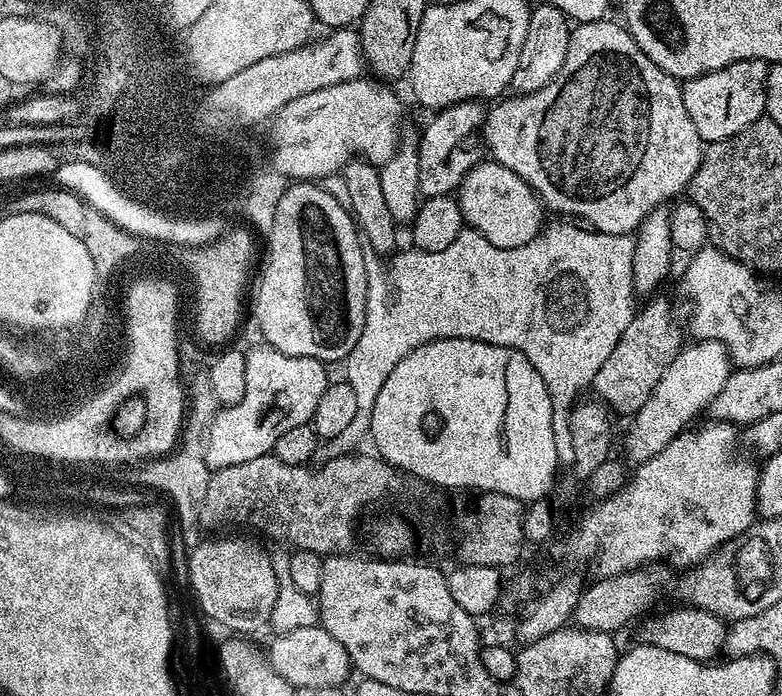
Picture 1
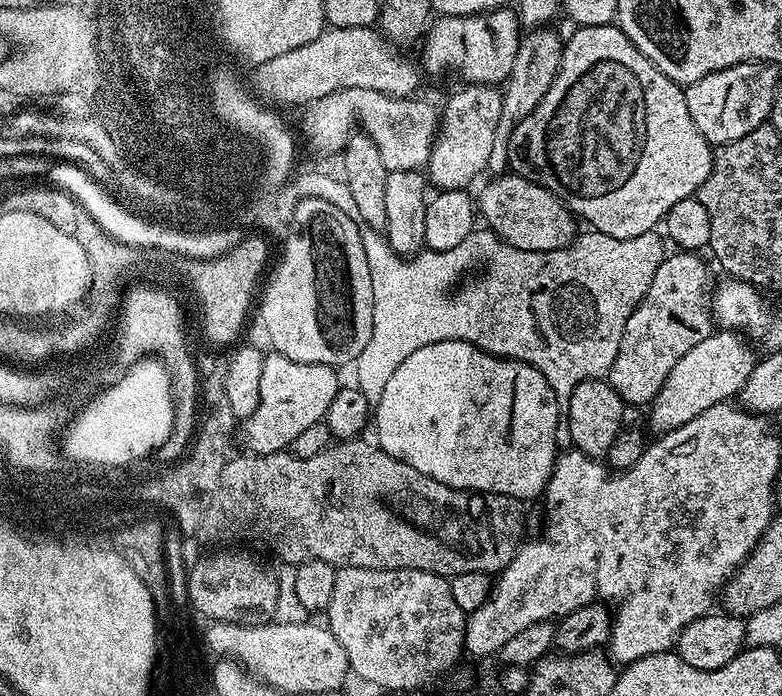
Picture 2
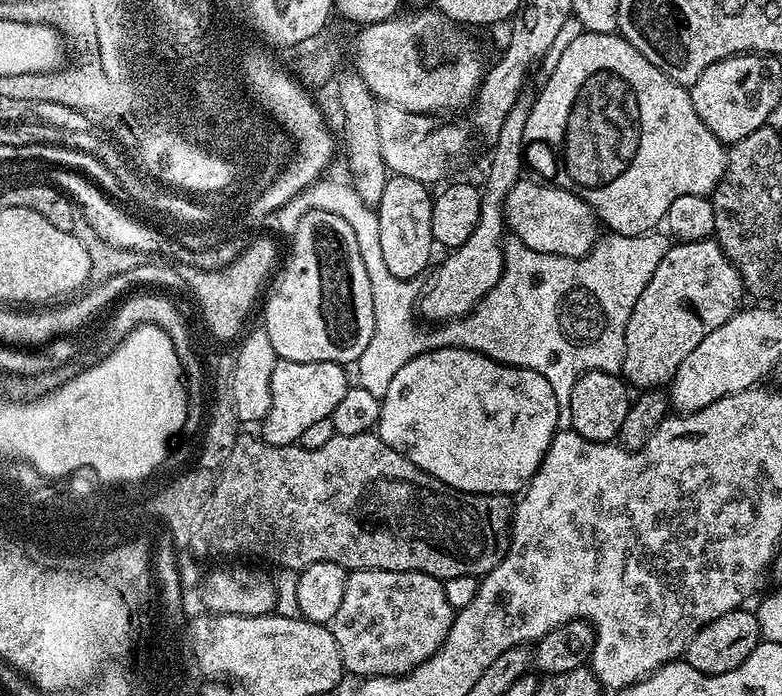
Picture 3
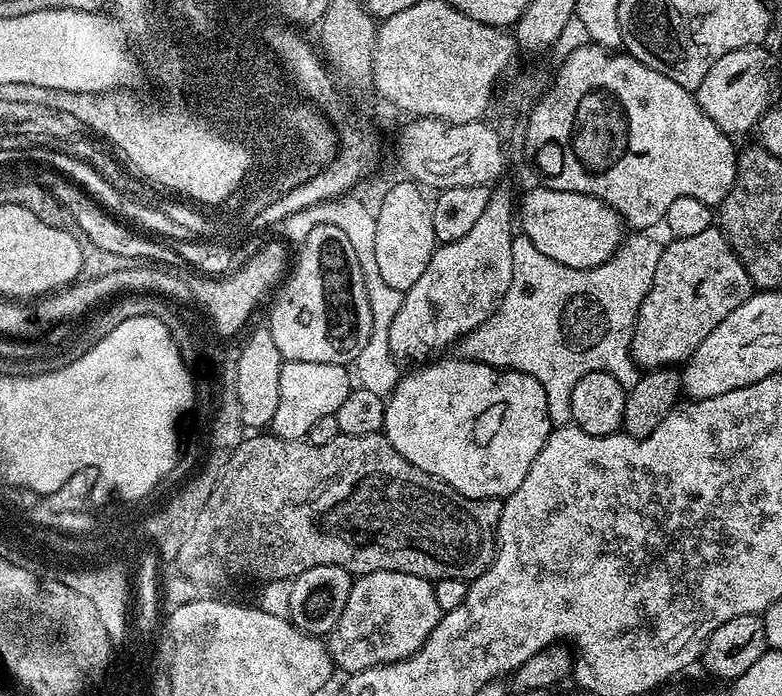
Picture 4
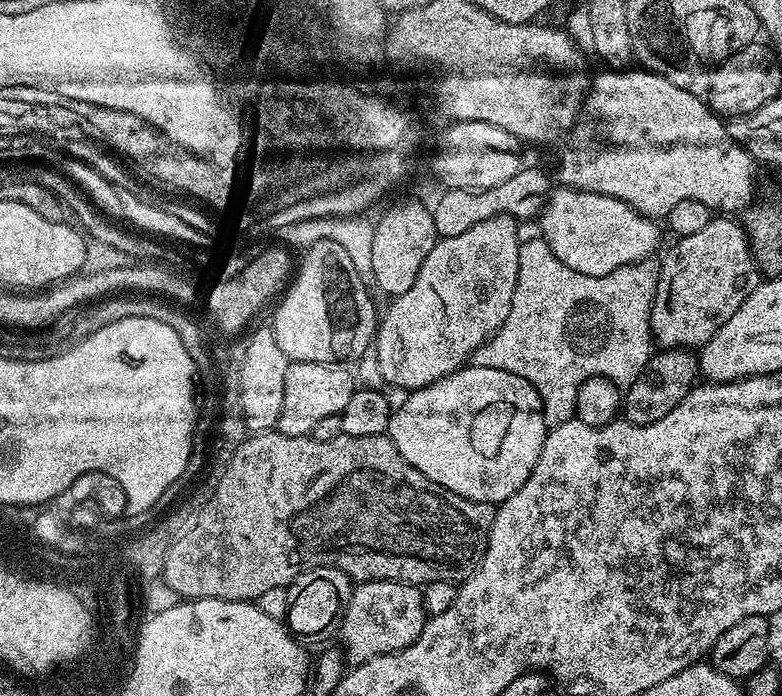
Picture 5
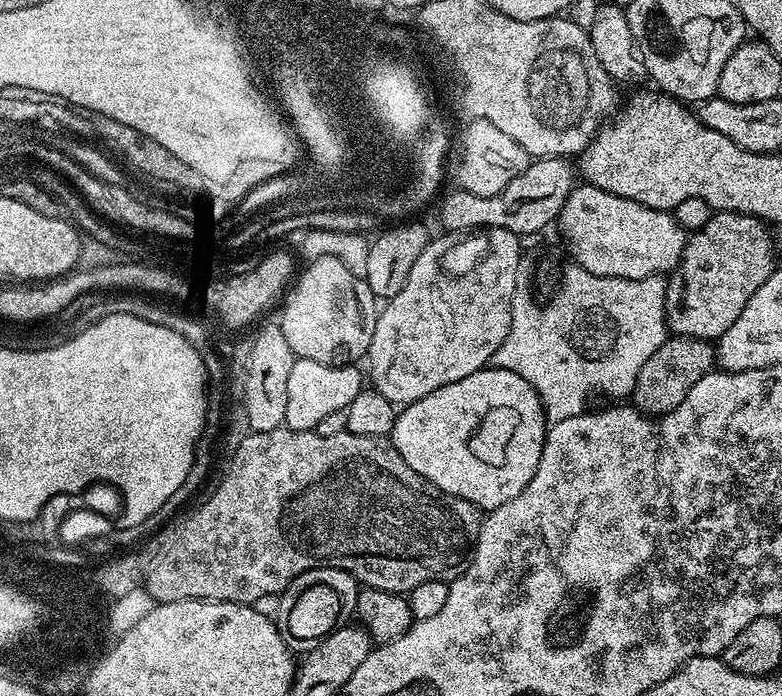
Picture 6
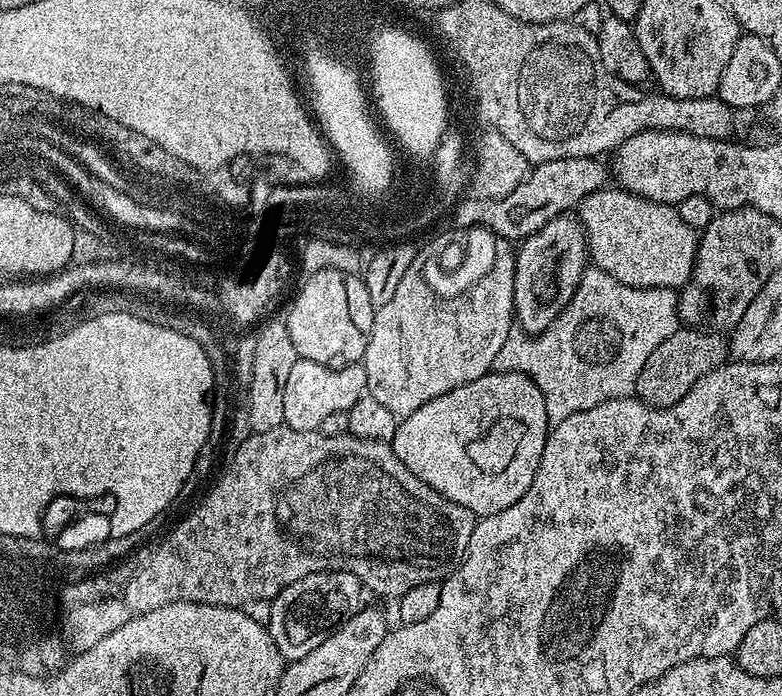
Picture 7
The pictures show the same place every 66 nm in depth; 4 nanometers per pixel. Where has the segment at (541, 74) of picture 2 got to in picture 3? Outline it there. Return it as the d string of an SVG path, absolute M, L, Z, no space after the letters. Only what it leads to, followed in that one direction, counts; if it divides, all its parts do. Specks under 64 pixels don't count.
M521 94L514 102L510 114L506 114L506 122L502 122L502 131L491 145L492 157L488 160L488 177L482 183L480 193L480 217L466 242L462 246L451 249L448 256L436 268L428 289L423 289L418 300L418 312L432 322L447 322L459 320L461 316L468 315L480 299L489 292L498 282L504 272L504 245L502 241L506 236L504 222L504 203L506 194L522 179L520 168L525 167L524 162L524 131L526 118L532 113L533 97Z

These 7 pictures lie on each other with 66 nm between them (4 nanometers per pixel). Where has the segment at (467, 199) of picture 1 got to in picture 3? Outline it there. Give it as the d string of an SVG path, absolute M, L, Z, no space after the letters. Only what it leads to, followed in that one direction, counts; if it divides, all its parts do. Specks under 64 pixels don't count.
M522 178L506 194L504 222L507 231L530 246L530 250L538 250L542 254L570 258L586 255L598 239L598 221L592 207L573 192L556 187L555 183L532 180Z

